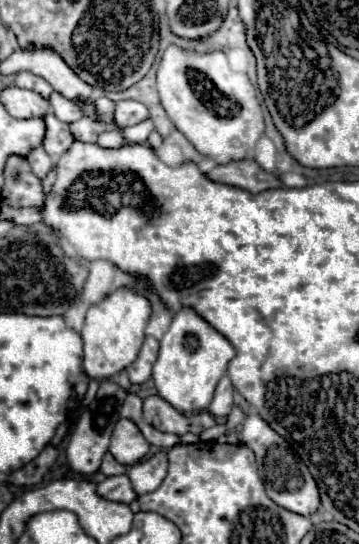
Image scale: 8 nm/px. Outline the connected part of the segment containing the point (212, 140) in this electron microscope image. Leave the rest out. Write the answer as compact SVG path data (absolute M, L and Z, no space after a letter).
M170 45L158 67L158 93L170 121L198 153L212 157L218 165L254 157L254 143L264 135L262 107L248 75L232 71L224 53L200 55Z

